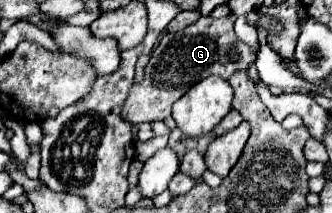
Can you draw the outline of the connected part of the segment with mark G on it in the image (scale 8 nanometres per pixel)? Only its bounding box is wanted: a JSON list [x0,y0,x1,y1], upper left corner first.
[122,16,260,124]

